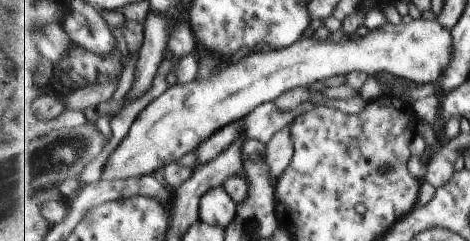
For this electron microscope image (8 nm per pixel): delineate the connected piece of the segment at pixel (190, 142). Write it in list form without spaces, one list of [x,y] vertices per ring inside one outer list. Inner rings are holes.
[[[412,20],[408,24],[390,24],[385,22],[377,29],[362,38],[348,37],[340,42],[302,38],[286,49],[253,52],[237,64],[226,63],[211,76],[197,77],[188,84],[168,87],[158,98],[154,99],[133,122],[128,134],[110,155],[103,168],[101,179],[108,181],[130,179],[153,174],[158,168],[165,168],[171,163],[179,163],[186,154],[196,150],[216,132],[230,124],[242,121],[258,106],[278,101],[286,92],[297,87],[308,87],[310,84],[332,76],[347,75],[350,72],[363,72],[370,77],[380,72],[390,73],[403,82],[414,84],[434,84],[440,80],[450,64],[453,52],[451,31],[444,29],[437,20]]]

